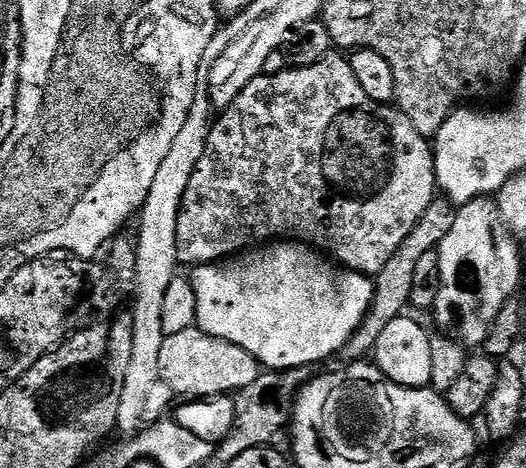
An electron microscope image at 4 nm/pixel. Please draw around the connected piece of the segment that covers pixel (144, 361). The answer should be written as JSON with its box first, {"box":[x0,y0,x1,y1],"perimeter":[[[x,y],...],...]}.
{"box":[117,92,212,436],"perimeter":[[[199,92],[188,112],[188,120],[184,120],[184,128],[180,128],[176,140],[172,140],[168,156],[164,156],[164,161],[156,171],[156,180],[152,180],[152,188],[137,219],[138,242],[136,241],[134,274],[138,278],[138,291],[134,294],[132,307],[132,361],[128,364],[128,376],[124,376],[124,392],[120,392],[117,424],[117,429],[123,430],[126,436],[134,436],[143,429],[142,414],[147,413],[148,392],[152,392],[160,380],[160,348],[164,348],[167,336],[163,323],[164,292],[168,292],[168,284],[172,284],[180,270],[176,248],[178,213],[188,188],[188,180],[192,180],[192,172],[196,172],[196,164],[200,164],[200,156],[204,156],[204,148],[208,144],[212,125],[210,110],[212,111],[212,103],[209,93]]]}

